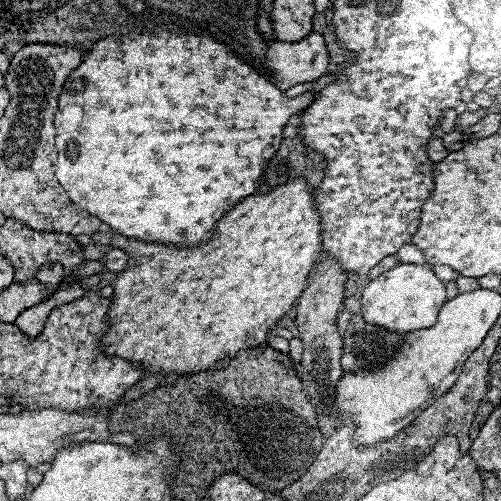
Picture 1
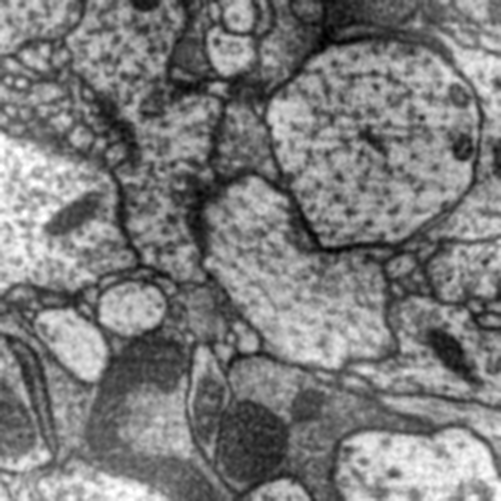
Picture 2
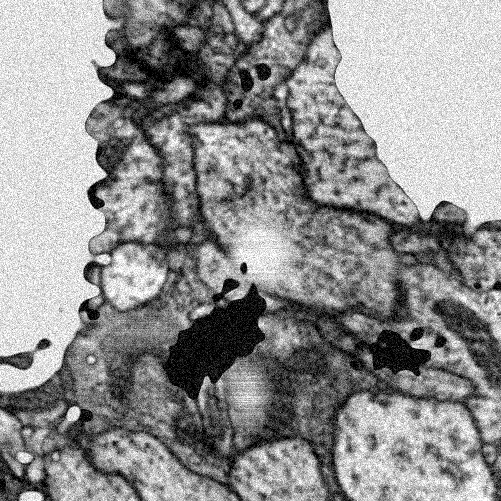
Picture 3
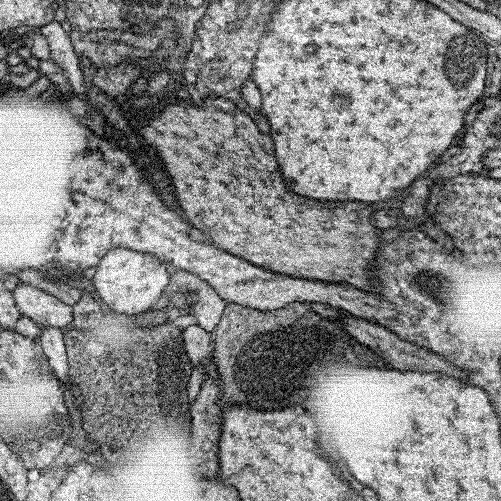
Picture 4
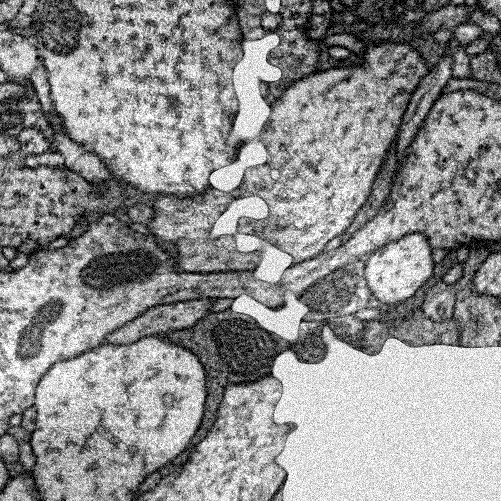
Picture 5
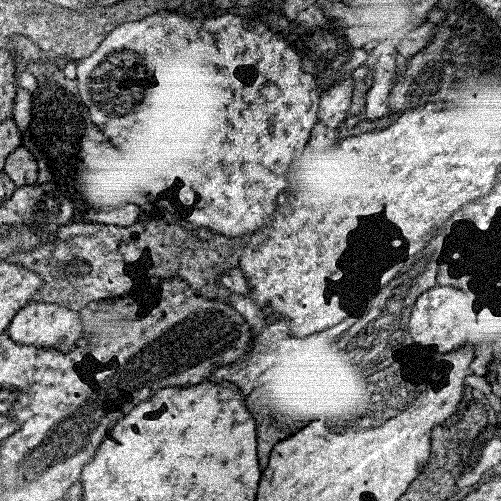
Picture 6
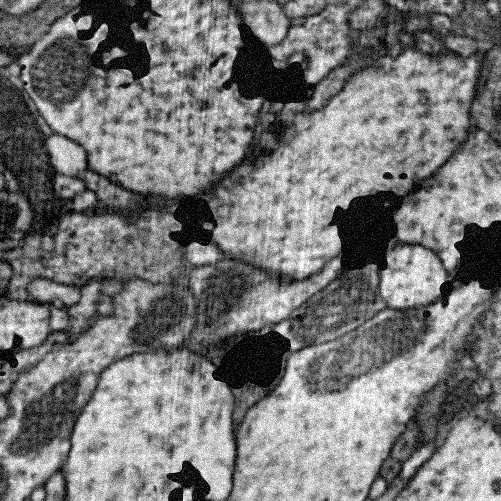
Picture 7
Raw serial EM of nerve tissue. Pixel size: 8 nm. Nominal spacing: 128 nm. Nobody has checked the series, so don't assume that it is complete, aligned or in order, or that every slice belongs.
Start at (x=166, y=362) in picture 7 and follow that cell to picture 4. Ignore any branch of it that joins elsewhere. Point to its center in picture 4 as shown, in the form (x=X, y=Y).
(x=426, y=444)

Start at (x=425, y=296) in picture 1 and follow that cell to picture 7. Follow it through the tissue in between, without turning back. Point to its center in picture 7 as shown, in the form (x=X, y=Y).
(x=411, y=275)

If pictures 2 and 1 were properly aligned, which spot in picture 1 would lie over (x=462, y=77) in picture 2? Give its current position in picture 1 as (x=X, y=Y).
(x=65, y=68)

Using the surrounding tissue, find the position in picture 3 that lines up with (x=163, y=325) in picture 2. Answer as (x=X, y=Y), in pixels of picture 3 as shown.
(x=162, y=297)

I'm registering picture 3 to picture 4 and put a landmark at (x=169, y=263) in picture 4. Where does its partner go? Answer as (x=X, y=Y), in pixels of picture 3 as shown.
(x=172, y=254)

